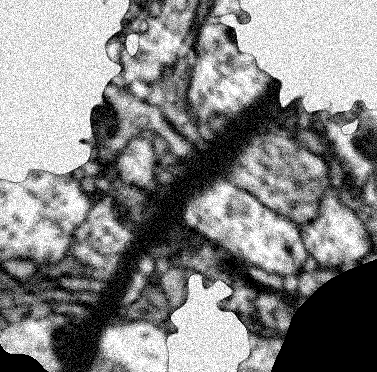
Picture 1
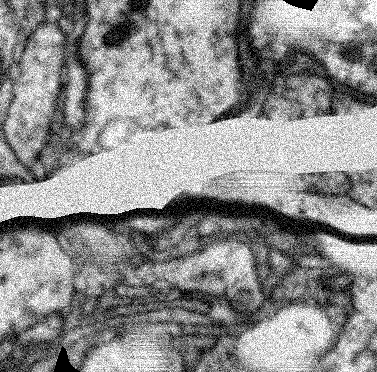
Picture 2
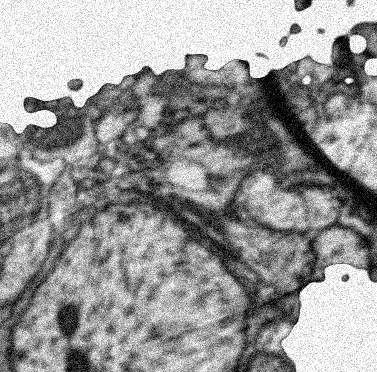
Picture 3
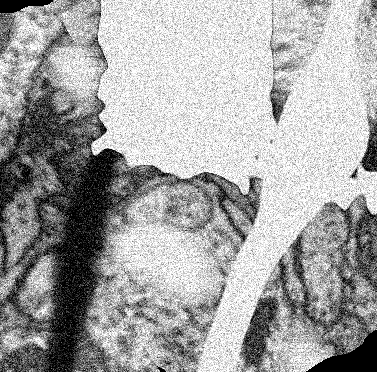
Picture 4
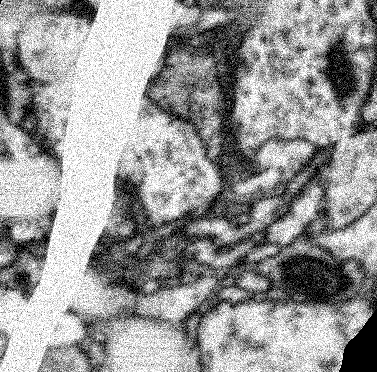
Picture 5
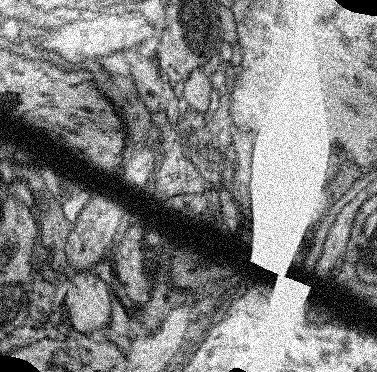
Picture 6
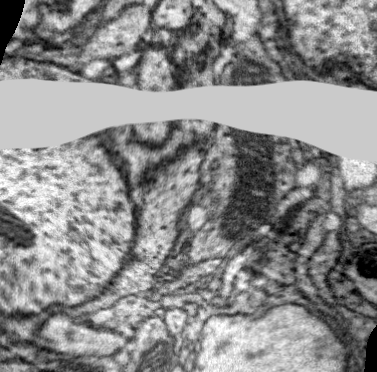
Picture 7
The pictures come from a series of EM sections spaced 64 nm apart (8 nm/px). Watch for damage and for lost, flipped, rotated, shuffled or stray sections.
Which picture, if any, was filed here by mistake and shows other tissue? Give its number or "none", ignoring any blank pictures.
none

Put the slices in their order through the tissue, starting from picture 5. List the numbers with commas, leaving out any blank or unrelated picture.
5, 4, 2, 1, 3, 6, 7

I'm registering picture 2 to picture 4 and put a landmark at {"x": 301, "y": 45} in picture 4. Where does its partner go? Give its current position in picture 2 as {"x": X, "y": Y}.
{"x": 4, "y": 244}

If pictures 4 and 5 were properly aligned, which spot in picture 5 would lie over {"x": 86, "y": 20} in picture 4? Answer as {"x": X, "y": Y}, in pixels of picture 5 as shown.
{"x": 0, "y": 300}

